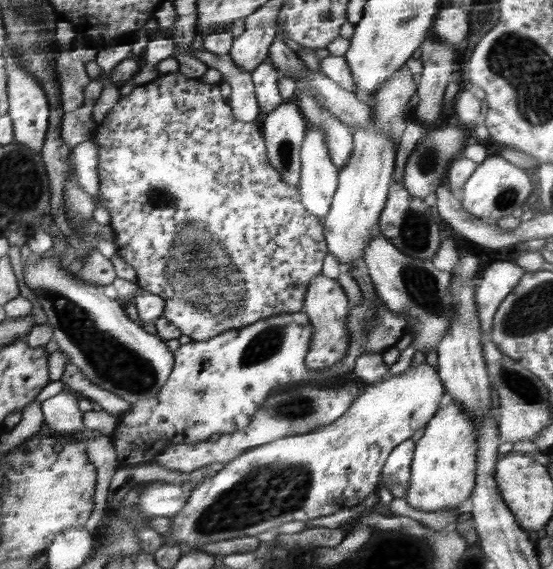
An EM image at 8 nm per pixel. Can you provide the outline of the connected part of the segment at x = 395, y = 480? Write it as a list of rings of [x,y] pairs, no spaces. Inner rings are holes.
[[[413,439],[401,442],[390,456],[383,470],[383,486],[388,488],[395,498],[404,498],[411,477],[411,462],[416,443]]]

